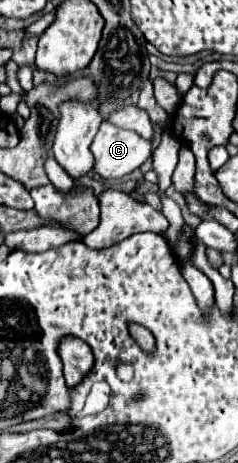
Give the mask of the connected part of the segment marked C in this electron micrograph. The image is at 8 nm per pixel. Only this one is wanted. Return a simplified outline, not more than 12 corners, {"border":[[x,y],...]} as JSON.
{"border":[[101,122],[95,174],[123,178],[151,156],[151,142]]}

